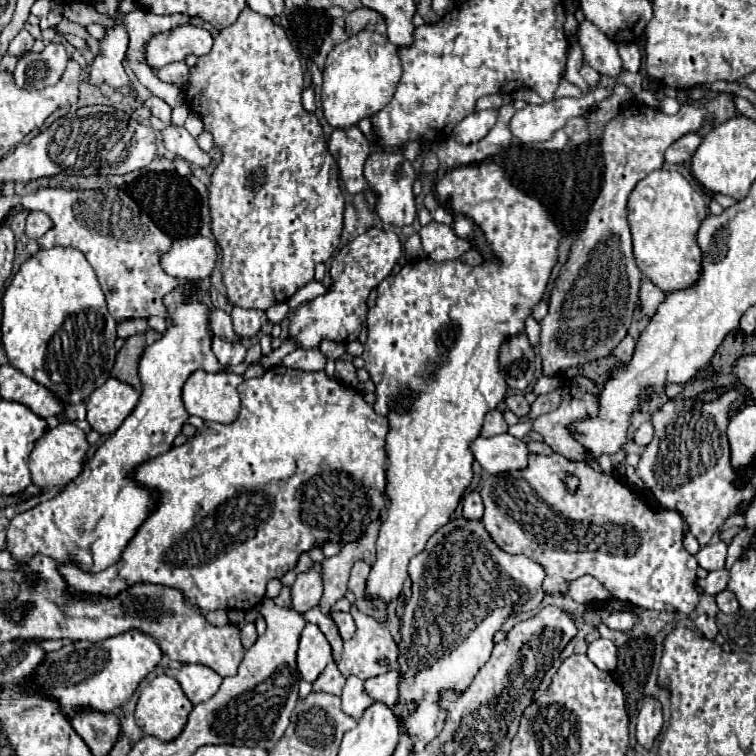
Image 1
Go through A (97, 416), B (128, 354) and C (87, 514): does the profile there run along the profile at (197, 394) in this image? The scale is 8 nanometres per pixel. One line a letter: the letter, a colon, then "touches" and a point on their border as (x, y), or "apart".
A: apart
B: apart
C: touches (186, 380)

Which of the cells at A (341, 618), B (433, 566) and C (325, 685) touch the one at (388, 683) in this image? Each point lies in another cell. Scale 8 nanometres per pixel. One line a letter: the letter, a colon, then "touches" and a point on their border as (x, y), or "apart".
A: apart
B: touches (397, 686)
C: apart

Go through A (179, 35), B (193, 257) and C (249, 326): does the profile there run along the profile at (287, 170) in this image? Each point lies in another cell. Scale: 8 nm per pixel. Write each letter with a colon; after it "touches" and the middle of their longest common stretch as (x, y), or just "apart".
A: touches (209, 51)
B: touches (217, 250)
C: touches (249, 308)

